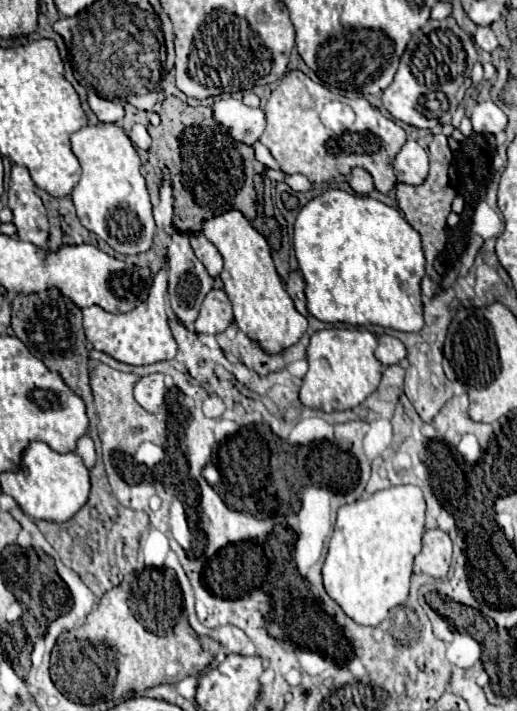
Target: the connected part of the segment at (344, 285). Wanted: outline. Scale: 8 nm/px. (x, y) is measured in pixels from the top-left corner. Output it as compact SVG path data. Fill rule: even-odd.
M328 189L308 201L294 225L294 251L306 281L308 311L326 323L378 325L384 329L416 333L424 327L420 281L424 277L424 251L418 231L398 213L372 197Z

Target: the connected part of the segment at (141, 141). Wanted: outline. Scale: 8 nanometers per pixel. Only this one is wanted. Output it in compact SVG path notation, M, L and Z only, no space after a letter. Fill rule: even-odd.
M136 124L128 134L129 138L137 147L148 150L151 146L151 137L147 128L141 124Z

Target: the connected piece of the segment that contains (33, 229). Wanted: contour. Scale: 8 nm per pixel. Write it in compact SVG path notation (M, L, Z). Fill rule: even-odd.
M12 167L8 185L8 207L14 213L12 223L16 225L16 237L36 245L44 251L48 243L48 219L42 199L34 193L34 181L26 167Z

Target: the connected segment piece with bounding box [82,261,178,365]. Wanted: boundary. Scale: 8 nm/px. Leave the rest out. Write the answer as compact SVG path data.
M164 261L164 267L154 277L154 285L152 285L148 299L134 311L114 315L114 313L104 311L98 305L86 307L82 311L86 339L94 345L94 349L104 351L104 353L112 355L114 359L118 359L122 363L130 363L130 365L152 365L152 363L158 363L164 359L174 359L178 345L168 327L166 293L168 293L168 261Z

